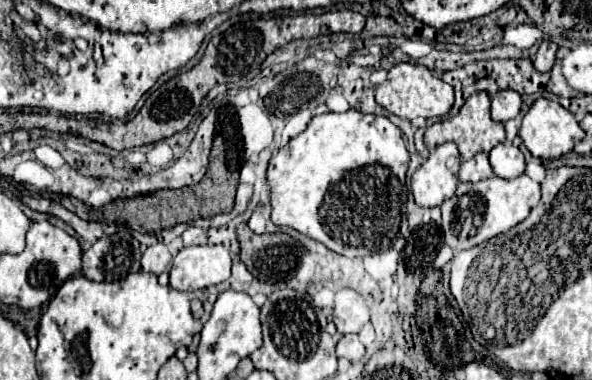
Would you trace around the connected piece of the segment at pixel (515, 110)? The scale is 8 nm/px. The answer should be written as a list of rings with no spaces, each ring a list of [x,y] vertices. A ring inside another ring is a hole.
[[[501,90],[493,100],[491,100],[491,118],[495,122],[507,122],[515,118],[521,110],[521,96],[515,94],[515,90]]]

